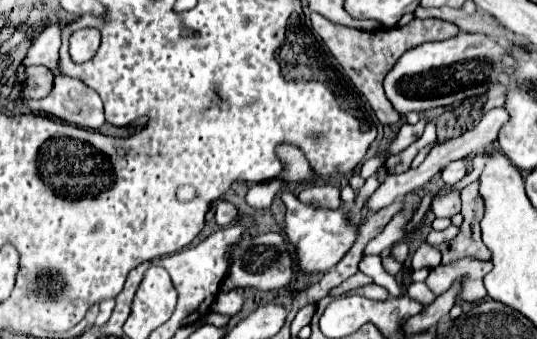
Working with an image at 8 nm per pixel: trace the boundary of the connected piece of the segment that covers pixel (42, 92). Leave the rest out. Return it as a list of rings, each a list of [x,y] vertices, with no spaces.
[[[29,65],[25,67],[25,83],[21,85],[21,95],[17,101],[25,103],[31,99],[41,99],[51,91],[51,71],[47,67],[39,67],[39,65]]]

